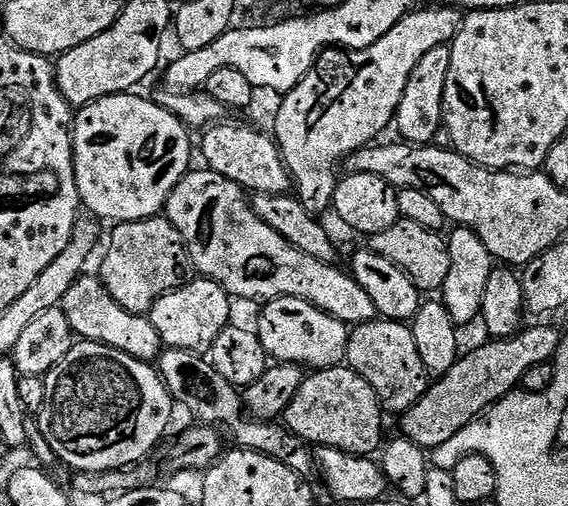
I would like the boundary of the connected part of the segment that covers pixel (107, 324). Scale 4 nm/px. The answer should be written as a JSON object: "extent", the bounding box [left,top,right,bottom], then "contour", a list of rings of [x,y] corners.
{"extent":[61,274,164,364],"contour":[[[85,274],[70,286],[66,298],[62,298],[61,310],[66,314],[66,322],[70,322],[73,333],[81,341],[89,340],[95,344],[105,344],[111,348],[122,350],[144,364],[159,361],[164,348],[158,330],[154,330],[154,322],[147,315],[139,316],[114,302],[112,295],[104,288],[99,275]]]}

